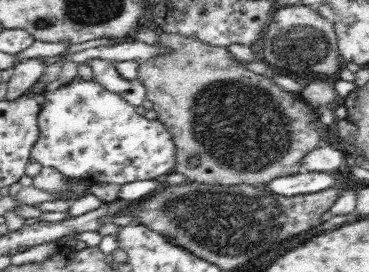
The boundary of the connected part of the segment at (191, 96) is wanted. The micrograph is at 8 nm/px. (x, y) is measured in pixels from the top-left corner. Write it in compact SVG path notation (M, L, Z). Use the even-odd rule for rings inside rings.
M157 33L155 46L159 50L163 50L161 55L155 55L151 59L138 61L138 75L137 80L142 83L146 88L147 99L153 101L154 110L158 114L158 120L167 128L167 131L172 135L176 147L176 166L174 171L187 178L191 178L195 182L203 182L211 185L251 185L260 186L266 184L272 179L286 176L295 175L300 171L300 159L308 154L313 149L319 147L319 134L317 134L317 121L318 114L316 108L309 105L307 100L301 94L285 91L280 84L273 78L268 78L263 75L254 73L253 71L245 68L234 59L234 56L228 51L227 48L207 46L207 43L201 43L195 39L189 39L183 35L171 33Z

